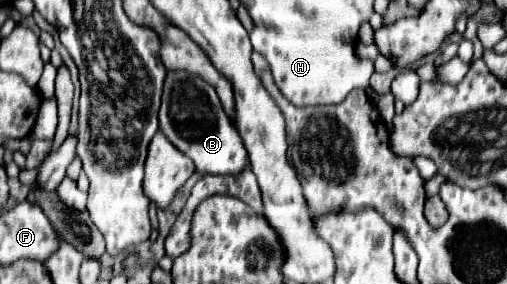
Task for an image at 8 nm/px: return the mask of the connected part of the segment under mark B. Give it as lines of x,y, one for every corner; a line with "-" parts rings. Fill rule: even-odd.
169,71
165,77
159,131
187,157
193,159
199,173
235,175
249,163
243,141
235,125
225,115
215,89
199,75
189,71
-
189,133
189,135
187,135

